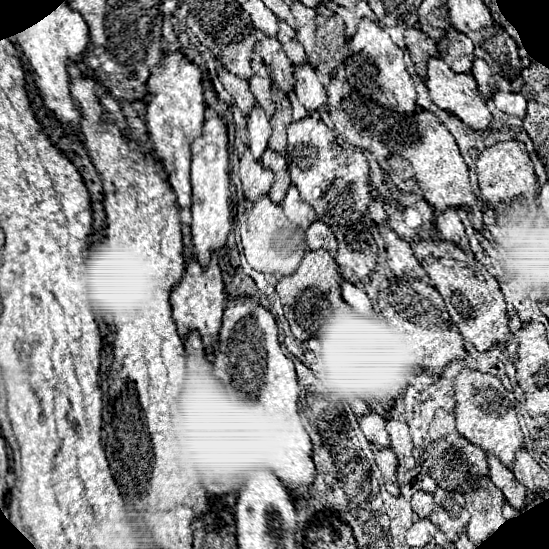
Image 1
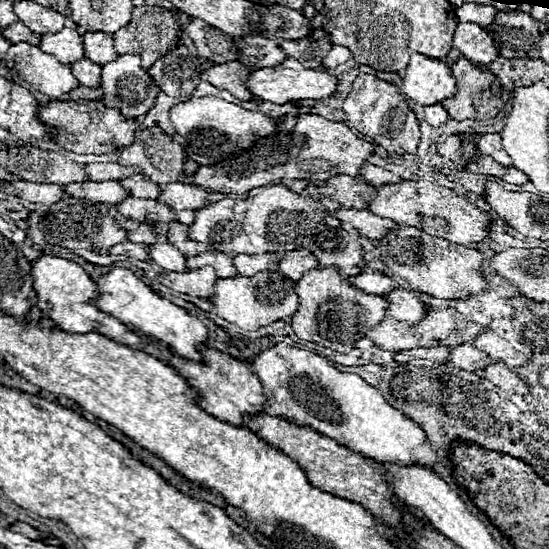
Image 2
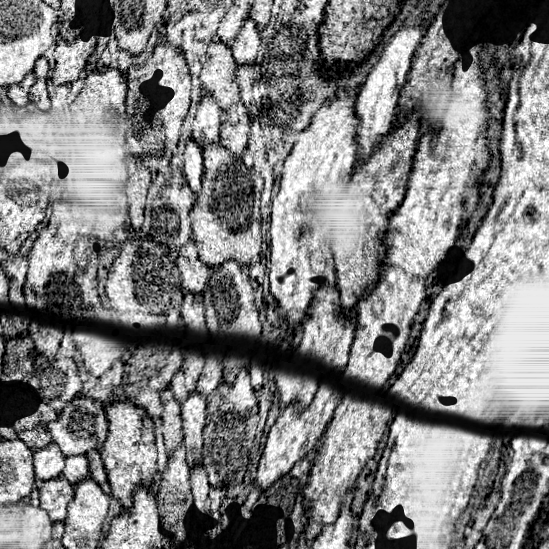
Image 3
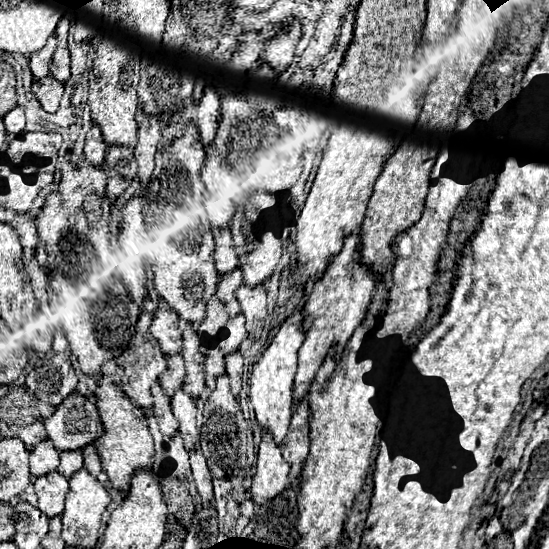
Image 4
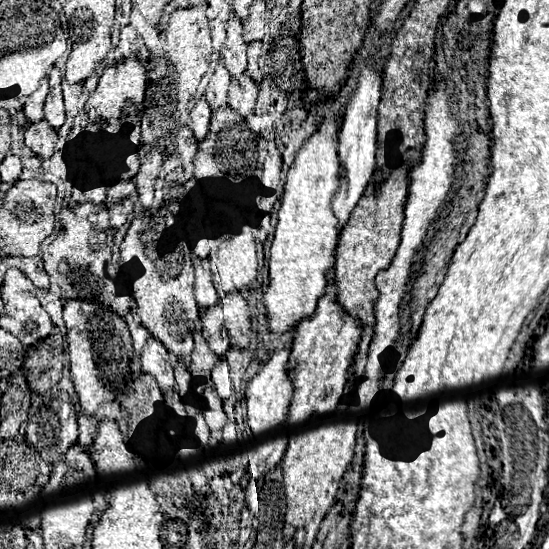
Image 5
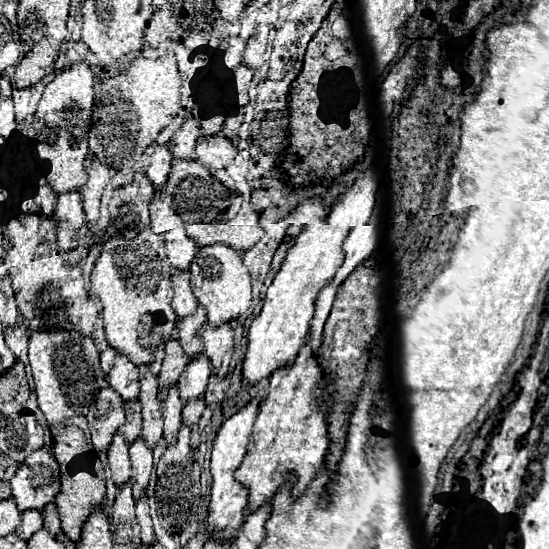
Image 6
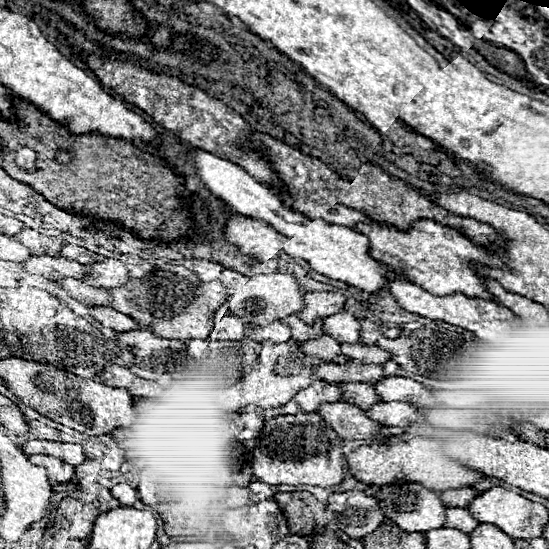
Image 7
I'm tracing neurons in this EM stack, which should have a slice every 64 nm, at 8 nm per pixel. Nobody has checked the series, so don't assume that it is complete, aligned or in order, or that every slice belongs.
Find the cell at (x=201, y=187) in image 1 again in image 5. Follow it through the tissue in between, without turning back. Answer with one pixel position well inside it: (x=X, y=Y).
(x=267, y=405)

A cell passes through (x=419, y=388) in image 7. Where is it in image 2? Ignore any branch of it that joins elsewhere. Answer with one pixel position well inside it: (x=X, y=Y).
(x=113, y=193)

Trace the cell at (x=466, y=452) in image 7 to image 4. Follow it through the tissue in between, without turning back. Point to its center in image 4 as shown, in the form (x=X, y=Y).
(x=137, y=529)

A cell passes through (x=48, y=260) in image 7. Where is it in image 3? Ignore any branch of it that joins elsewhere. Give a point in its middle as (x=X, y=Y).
(x=219, y=76)

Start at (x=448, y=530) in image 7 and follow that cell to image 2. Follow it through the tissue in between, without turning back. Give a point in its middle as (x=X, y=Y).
(x=99, y=48)

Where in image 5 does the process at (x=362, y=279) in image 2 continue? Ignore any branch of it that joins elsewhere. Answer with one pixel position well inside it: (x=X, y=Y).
(x=200, y=118)

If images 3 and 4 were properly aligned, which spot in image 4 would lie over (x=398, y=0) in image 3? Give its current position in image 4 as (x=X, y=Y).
(x=406, y=48)

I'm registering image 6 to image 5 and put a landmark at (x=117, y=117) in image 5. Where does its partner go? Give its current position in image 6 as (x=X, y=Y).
(x=64, y=133)

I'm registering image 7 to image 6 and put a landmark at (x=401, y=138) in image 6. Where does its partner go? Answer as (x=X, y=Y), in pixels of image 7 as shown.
(x=126, y=45)

